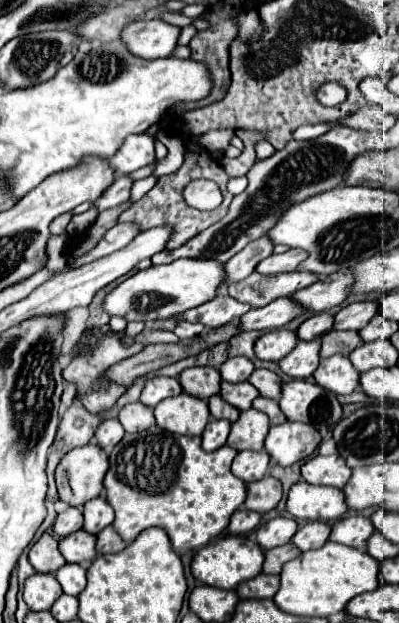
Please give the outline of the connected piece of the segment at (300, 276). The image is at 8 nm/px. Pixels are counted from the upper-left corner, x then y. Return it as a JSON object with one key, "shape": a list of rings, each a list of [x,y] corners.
{"shape":[[[254,271],[246,279],[230,283],[228,295],[234,297],[236,301],[248,303],[254,309],[258,309],[278,297],[290,297],[294,291],[310,287],[318,279],[320,275],[308,271],[292,271],[282,275],[260,275]]]}

